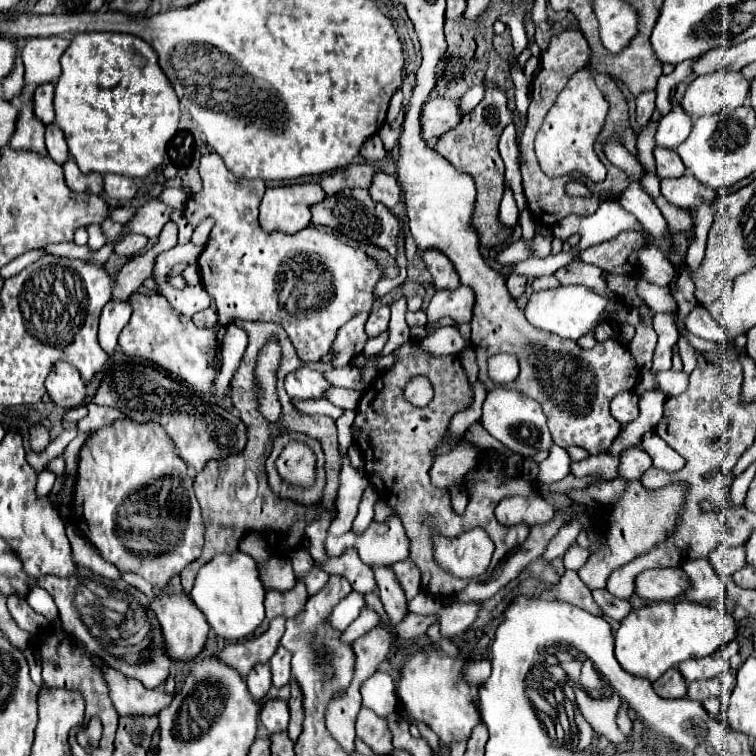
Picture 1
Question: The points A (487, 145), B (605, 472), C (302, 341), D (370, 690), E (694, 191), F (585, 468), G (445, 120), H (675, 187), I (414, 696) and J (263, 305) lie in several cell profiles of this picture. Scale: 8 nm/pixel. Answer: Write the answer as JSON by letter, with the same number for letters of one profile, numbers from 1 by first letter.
{"A":1,"B":2,"C":3,"D":4,"E":5,"F":2,"G":6,"H":5,"I":7,"J":3}

